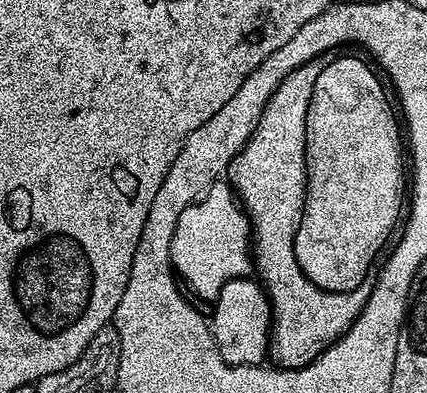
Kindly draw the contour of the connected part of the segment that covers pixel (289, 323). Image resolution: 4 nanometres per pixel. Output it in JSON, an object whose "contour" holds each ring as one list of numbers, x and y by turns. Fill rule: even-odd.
{"contour":[[339,49,328,50,319,54,314,60,302,64,282,84,278,84,278,92,266,104,262,112,262,120,258,128,250,136,250,140,238,152,238,156,232,158,230,167,230,185,235,191,235,197,239,198,244,212,252,224,252,236,254,239,254,270,267,293,271,306,271,337,270,358,277,367,286,370,297,370,303,366,312,365,314,353,319,351,320,338,327,334,339,336,345,330,349,330,352,321,362,312,370,292,374,288,376,278,368,278,356,292,350,288,334,290,320,286,304,268,300,256,298,256,298,235,302,233,302,223,306,218,308,205,306,204,306,192,308,191,308,129,310,129,310,92,314,86,314,80,318,76,318,70,330,60,334,60,341,51]]}

